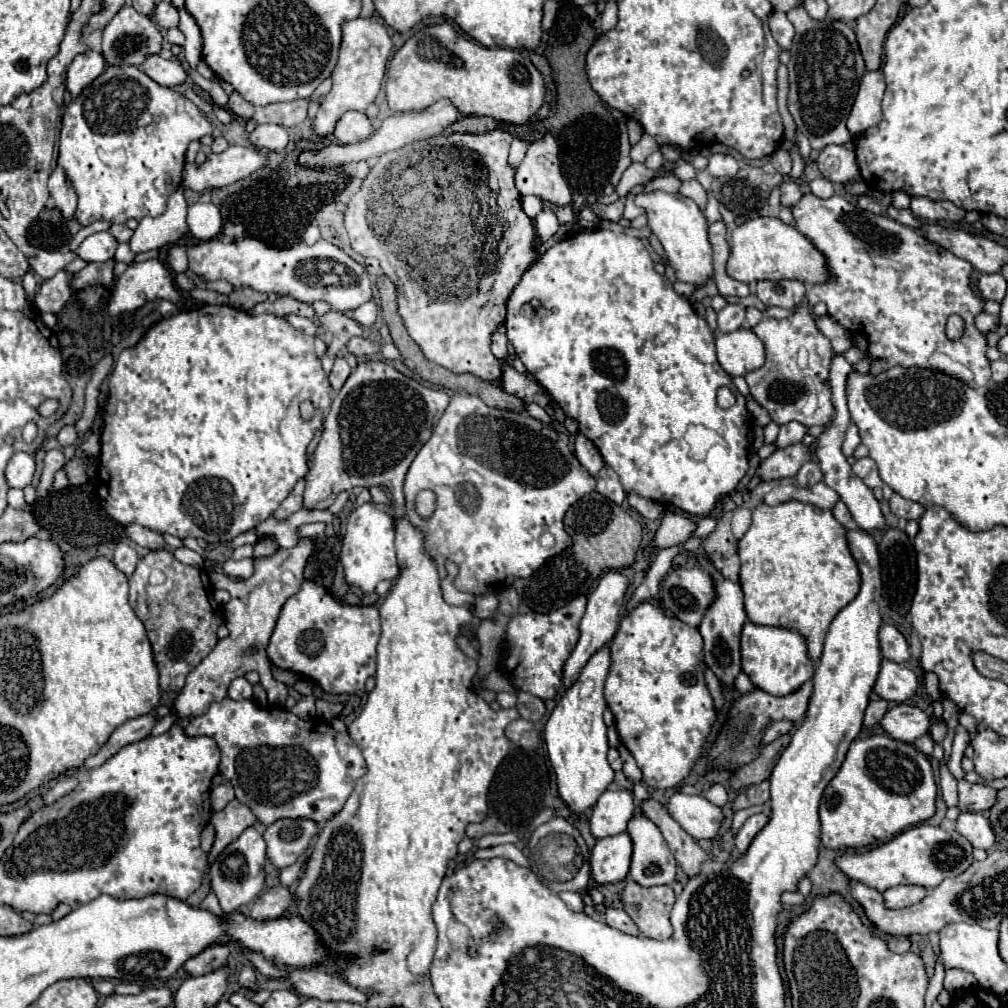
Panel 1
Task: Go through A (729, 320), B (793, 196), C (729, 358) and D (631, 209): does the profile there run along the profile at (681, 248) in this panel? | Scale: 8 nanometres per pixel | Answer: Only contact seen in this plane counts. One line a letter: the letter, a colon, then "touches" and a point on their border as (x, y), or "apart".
A: apart
B: apart
C: apart
D: touches (638, 205)

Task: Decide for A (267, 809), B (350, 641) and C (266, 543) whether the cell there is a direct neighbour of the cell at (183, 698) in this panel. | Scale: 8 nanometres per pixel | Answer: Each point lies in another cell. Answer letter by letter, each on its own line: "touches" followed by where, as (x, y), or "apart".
A: touches (207, 708)
B: touches (277, 620)
C: touches (266, 555)

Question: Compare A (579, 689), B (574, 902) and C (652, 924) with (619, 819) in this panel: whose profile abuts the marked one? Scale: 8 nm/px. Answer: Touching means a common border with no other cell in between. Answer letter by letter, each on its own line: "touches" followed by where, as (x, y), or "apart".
A: touches (597, 799)
B: apart
C: apart

